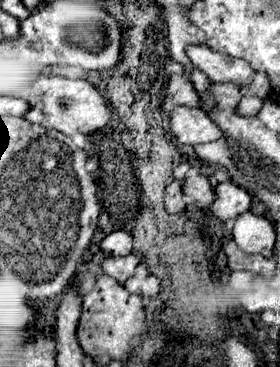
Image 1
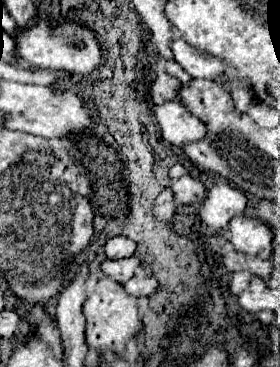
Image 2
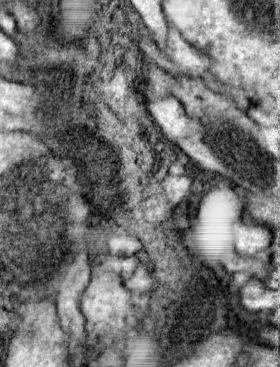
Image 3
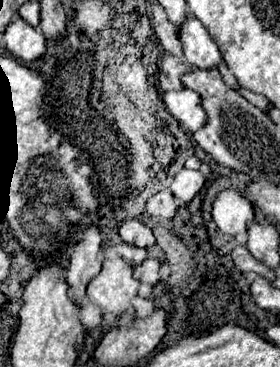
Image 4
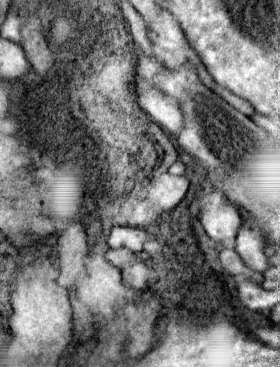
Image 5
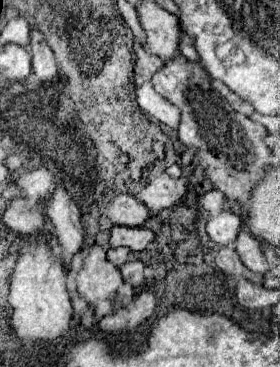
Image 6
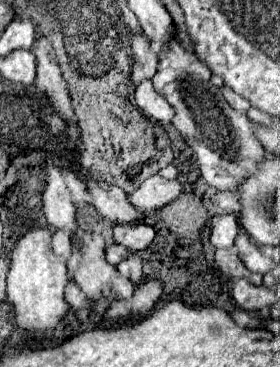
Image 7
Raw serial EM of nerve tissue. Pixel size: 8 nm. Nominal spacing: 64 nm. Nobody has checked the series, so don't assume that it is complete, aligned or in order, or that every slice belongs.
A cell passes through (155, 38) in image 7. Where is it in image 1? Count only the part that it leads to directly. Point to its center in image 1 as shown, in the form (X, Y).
(218, 67)

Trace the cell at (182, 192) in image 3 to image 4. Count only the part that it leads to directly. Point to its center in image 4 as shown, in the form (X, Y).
(186, 186)

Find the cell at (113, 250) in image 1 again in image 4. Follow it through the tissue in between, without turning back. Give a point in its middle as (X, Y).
(134, 232)

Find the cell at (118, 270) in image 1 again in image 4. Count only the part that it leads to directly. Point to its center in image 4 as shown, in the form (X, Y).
(136, 256)

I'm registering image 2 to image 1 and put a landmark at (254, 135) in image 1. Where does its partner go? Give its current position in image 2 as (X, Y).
(247, 134)

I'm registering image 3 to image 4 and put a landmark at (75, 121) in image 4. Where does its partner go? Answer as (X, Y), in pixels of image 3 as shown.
(57, 131)

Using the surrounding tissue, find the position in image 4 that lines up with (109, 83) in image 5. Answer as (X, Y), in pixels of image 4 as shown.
(129, 75)

